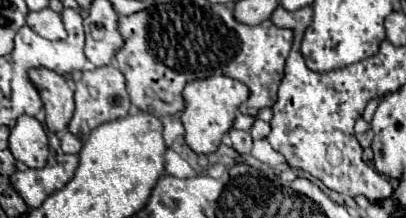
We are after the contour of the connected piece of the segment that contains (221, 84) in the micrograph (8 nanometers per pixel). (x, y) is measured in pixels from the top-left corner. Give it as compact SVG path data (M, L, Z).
M208 76L208 78L196 78L184 86L184 110L182 110L182 124L186 128L186 144L196 154L212 154L220 146L222 134L226 134L232 126L232 120L238 112L238 106L248 98L248 88L234 78L228 76Z

